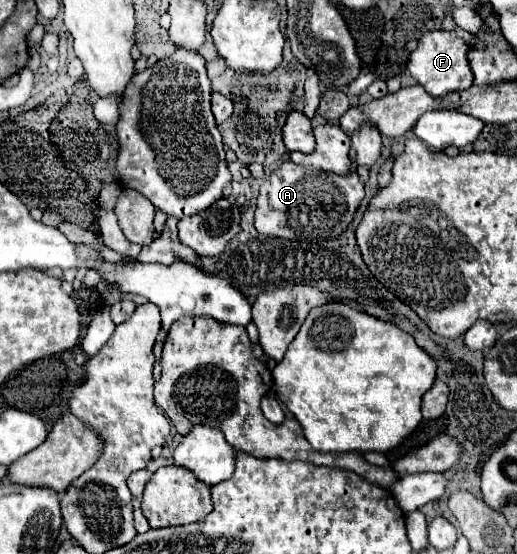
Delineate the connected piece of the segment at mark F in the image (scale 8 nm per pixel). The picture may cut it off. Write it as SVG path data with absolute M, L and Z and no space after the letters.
M433 30L433 32L427 32L419 40L419 46L411 52L409 62L407 62L407 70L427 90L427 94L431 94L435 98L439 98L447 92L467 90L473 84L471 66L467 62L467 50L469 50L469 46L461 38L457 38L455 32Z

